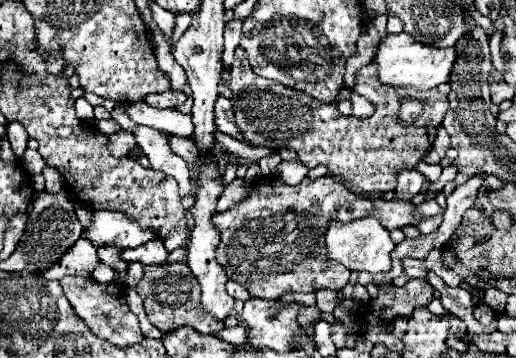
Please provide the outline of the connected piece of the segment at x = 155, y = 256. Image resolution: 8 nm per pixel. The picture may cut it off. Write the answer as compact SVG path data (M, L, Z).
M160 238L122 252L122 260L140 262L140 264L164 264L166 258L168 258L168 250L164 248L164 242L160 242Z

